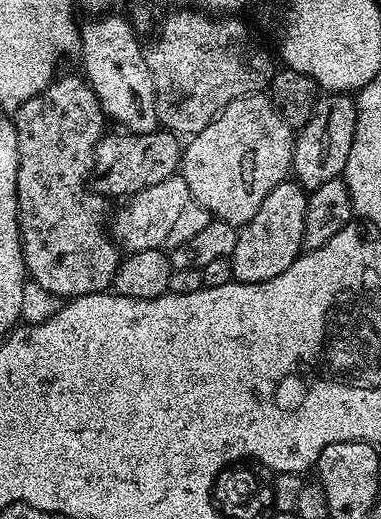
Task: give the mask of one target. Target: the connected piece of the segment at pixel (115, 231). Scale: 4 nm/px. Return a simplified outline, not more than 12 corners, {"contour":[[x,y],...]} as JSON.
{"contour":[[180,174],[111,217],[128,252],[177,248],[210,219]]}

